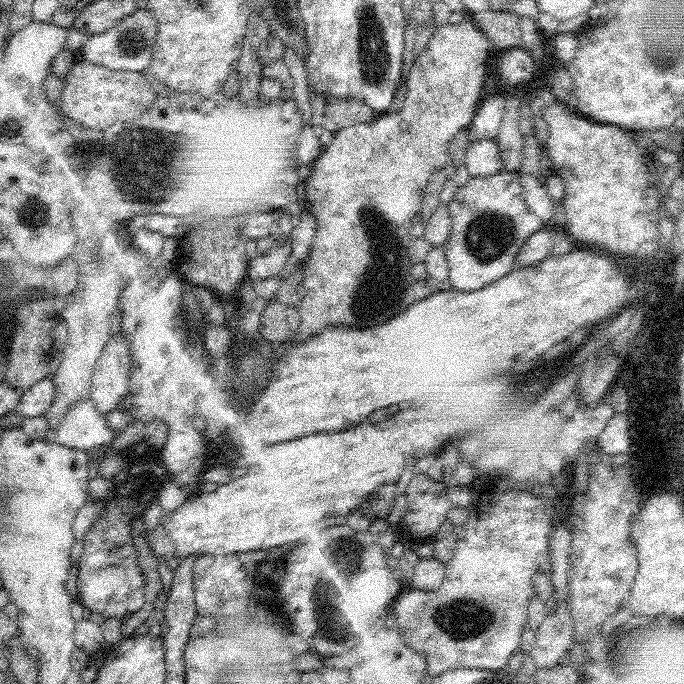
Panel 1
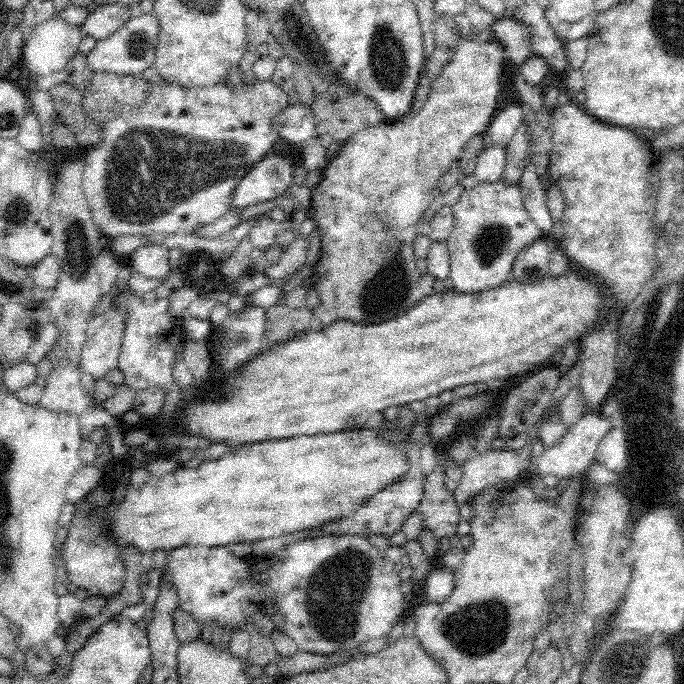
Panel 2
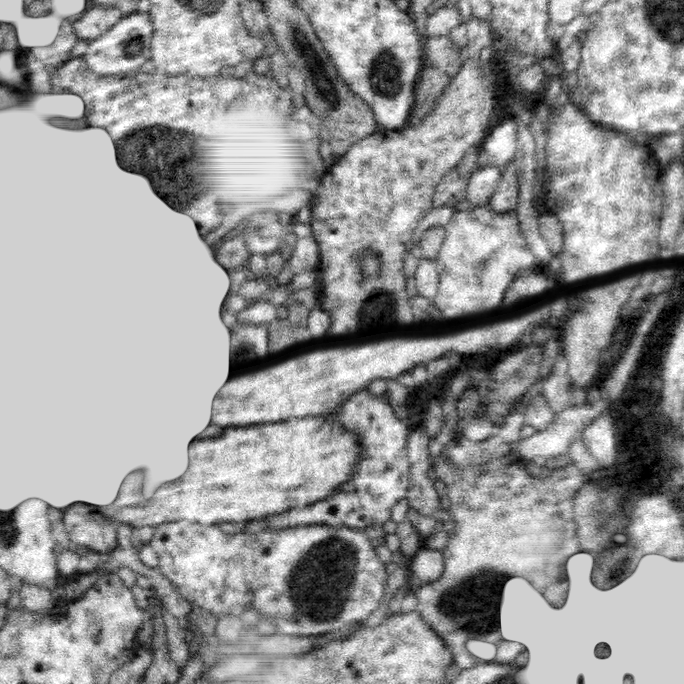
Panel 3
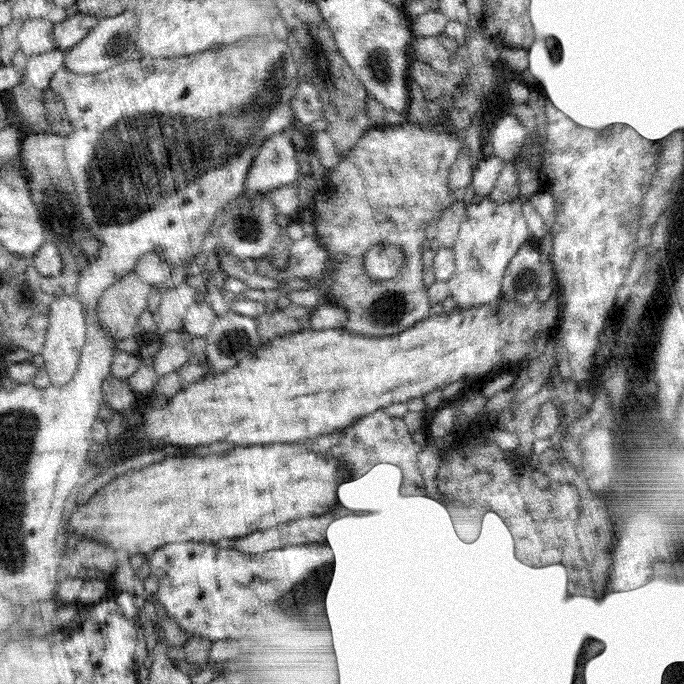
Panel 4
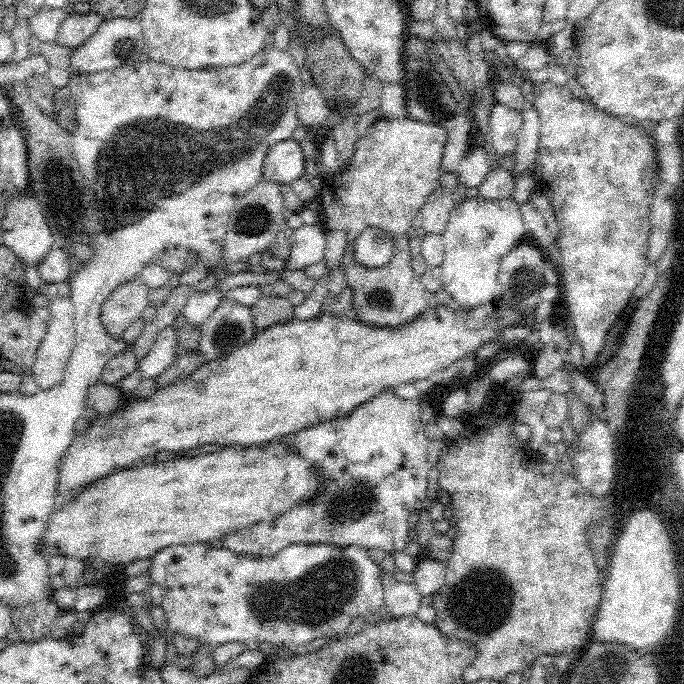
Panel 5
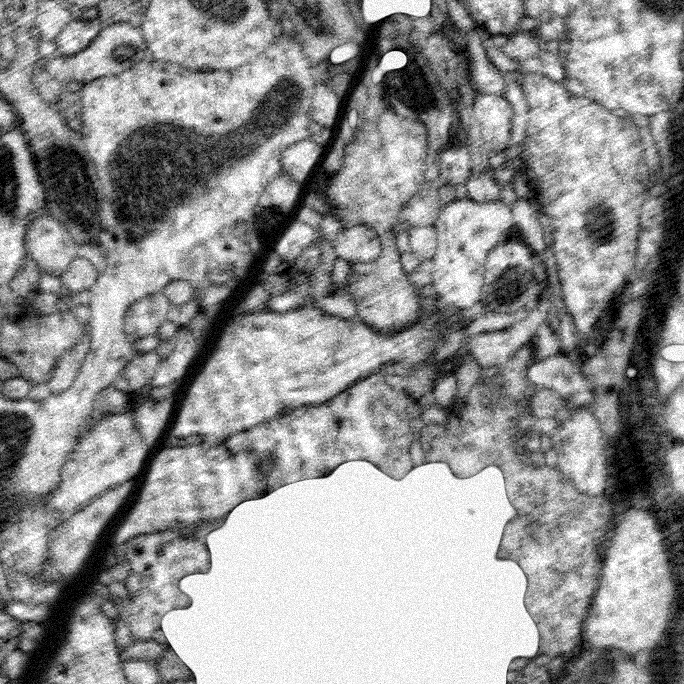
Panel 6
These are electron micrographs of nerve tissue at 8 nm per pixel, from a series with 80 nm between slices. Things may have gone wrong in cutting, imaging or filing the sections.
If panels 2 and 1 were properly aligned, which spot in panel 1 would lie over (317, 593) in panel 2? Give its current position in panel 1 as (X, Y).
(320, 589)

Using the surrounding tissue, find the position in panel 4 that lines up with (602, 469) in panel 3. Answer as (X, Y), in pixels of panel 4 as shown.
(602, 485)

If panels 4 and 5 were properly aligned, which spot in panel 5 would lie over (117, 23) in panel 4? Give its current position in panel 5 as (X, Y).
(129, 25)

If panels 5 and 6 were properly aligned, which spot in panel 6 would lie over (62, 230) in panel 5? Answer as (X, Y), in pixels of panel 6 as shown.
(83, 241)

